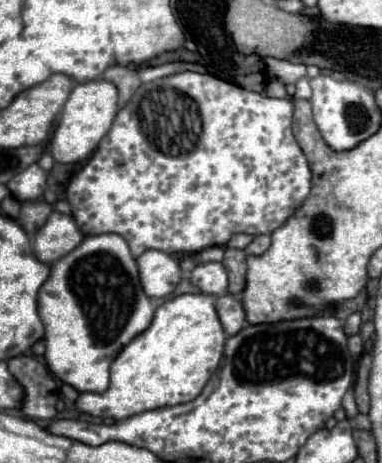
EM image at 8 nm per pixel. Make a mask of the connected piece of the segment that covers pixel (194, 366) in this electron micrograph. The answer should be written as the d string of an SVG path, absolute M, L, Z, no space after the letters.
M180 294L166 300L154 314L148 330L122 348L110 366L110 388L104 394L80 394L76 408L96 418L124 420L134 414L176 406L194 400L218 370L226 332L216 314L214 296Z

